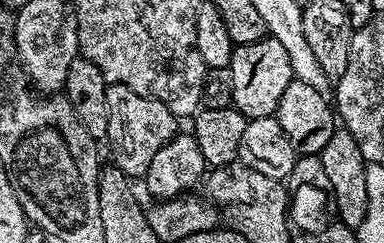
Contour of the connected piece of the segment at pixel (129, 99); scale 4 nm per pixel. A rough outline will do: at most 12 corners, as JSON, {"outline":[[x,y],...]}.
{"outline":[[106,89],[113,166],[145,176],[179,134],[160,101]]}

